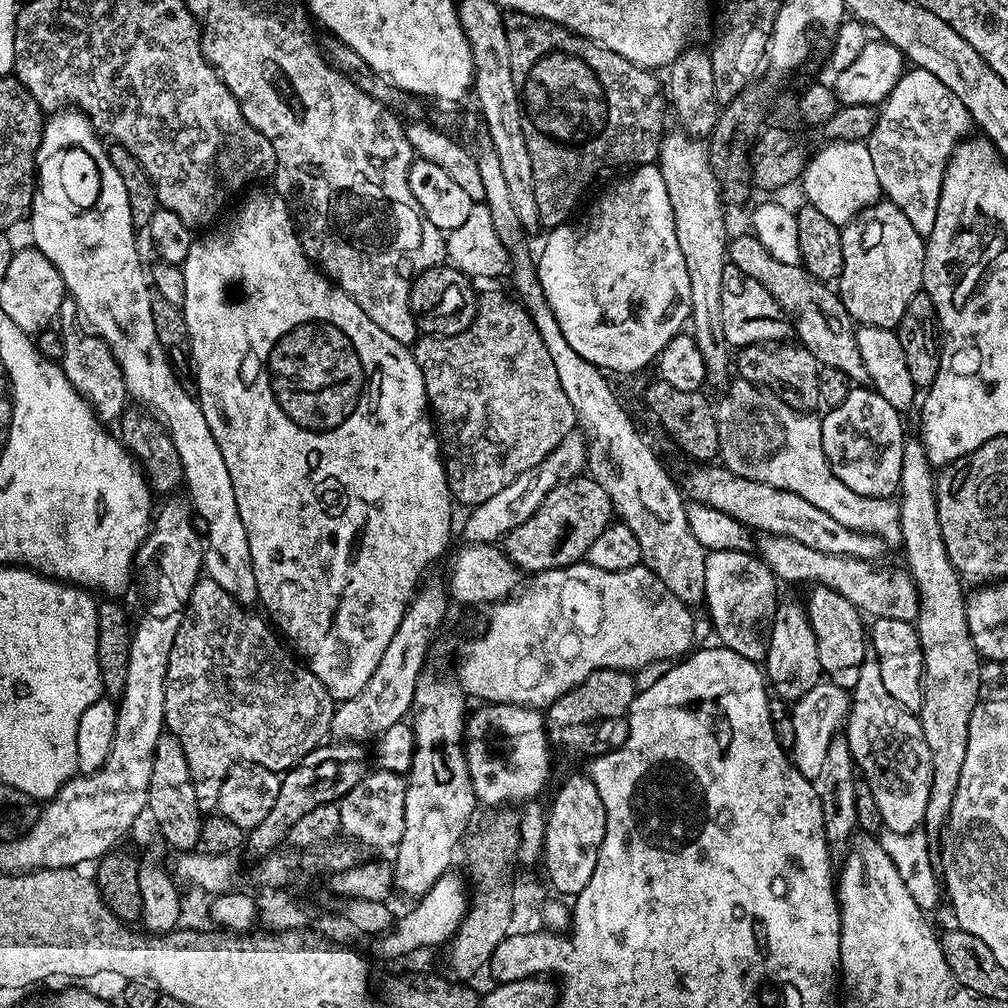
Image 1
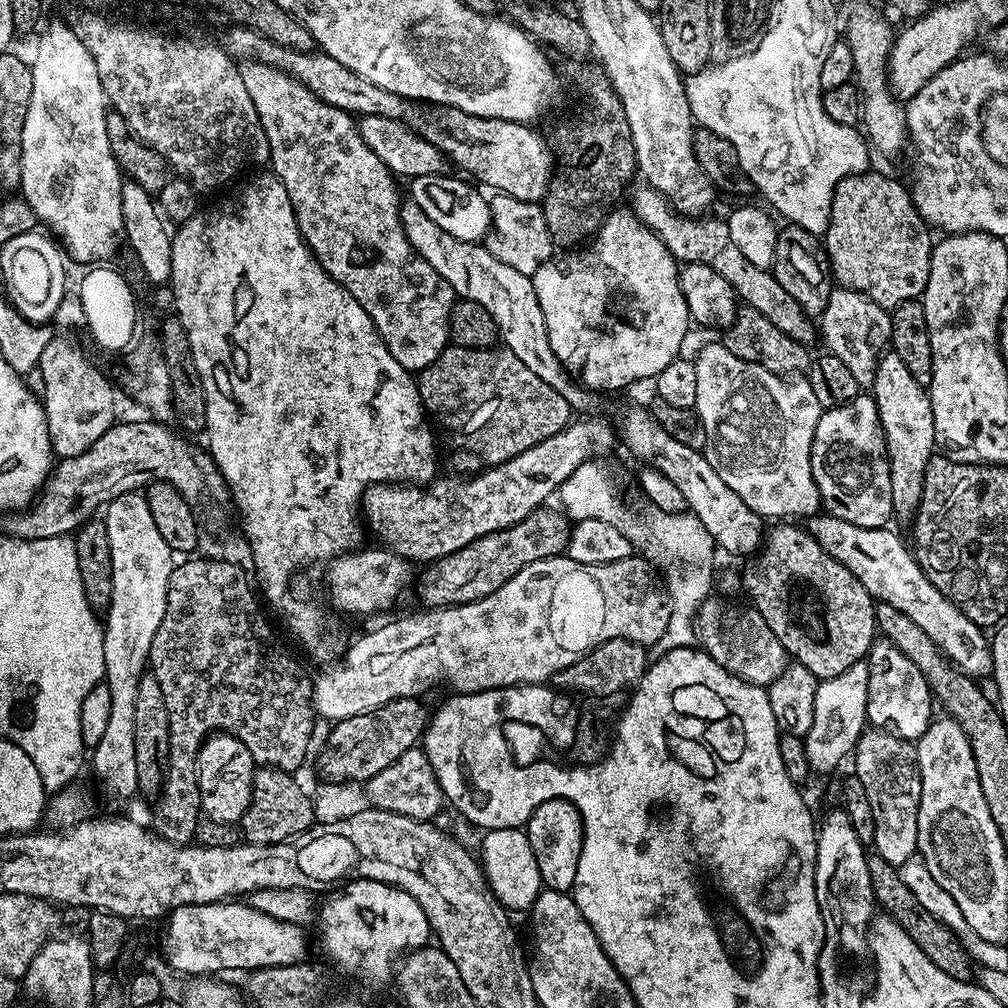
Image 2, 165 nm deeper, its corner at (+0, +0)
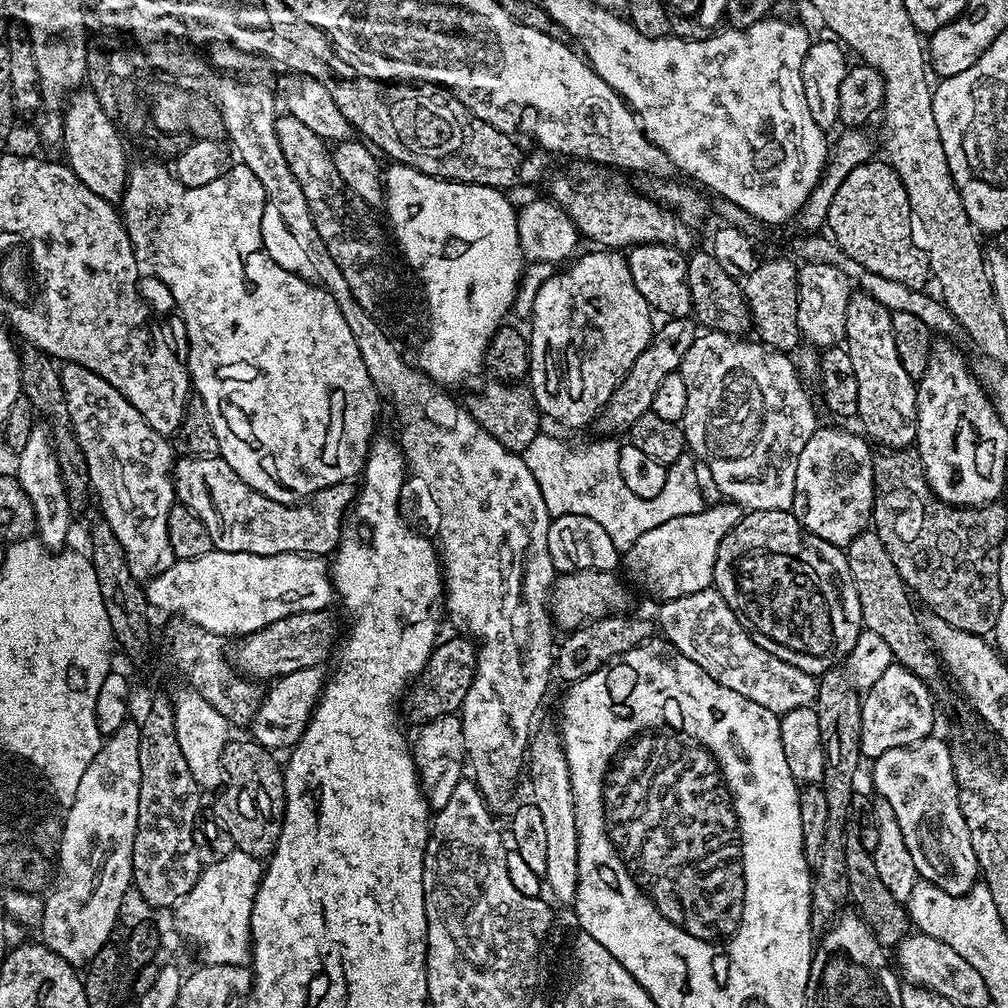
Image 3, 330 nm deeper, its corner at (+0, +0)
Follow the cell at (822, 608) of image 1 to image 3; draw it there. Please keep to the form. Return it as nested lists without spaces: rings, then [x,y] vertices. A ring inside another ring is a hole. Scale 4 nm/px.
[[[745,511],[739,522],[729,530],[729,533],[722,538],[721,545],[718,546],[712,583],[716,591],[722,594],[722,598],[730,606],[730,610],[734,610],[738,622],[742,622],[742,626],[750,634],[750,638],[754,638],[754,642],[758,642],[758,646],[762,646],[762,650],[770,650],[770,654],[774,654],[774,658],[782,658],[782,662],[790,662],[790,666],[798,666],[798,670],[809,672],[812,676],[819,678],[824,672],[835,669],[841,662],[847,661],[850,650],[854,650],[854,642],[858,642],[858,634],[862,630],[863,618],[858,602],[858,592],[855,589],[854,578],[850,574],[850,566],[847,565],[845,549],[839,544],[831,544],[807,532],[796,521],[791,511]]]

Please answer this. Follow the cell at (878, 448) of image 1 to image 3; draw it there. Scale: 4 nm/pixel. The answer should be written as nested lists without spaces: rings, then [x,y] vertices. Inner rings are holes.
[[[820,426],[810,442],[802,446],[802,454],[798,454],[794,502],[790,511],[807,532],[831,544],[847,546],[855,536],[869,527],[872,518],[872,509],[876,502],[876,483],[872,481],[874,452],[868,449],[869,441],[863,435],[860,436],[855,436],[844,428]]]

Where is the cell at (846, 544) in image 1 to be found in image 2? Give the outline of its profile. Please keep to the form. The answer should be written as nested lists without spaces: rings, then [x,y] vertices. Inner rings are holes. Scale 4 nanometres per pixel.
[[[817,514],[807,521],[806,530],[816,539],[818,546],[830,554],[830,558],[842,562],[842,566],[846,566],[846,570],[850,570],[850,574],[854,574],[862,586],[866,586],[873,601],[889,603],[895,610],[906,614],[930,636],[959,671],[973,678],[991,677],[992,650],[985,629],[970,622],[970,618],[966,618],[966,614],[962,614],[954,602],[950,602],[935,588],[928,575],[920,569],[913,549],[909,545],[907,548],[892,533],[891,527],[854,526],[854,522],[842,522],[842,518]]]

